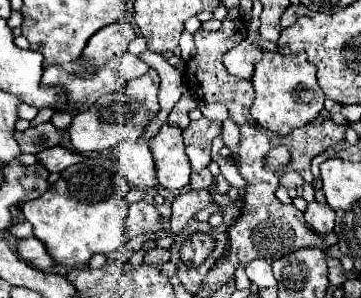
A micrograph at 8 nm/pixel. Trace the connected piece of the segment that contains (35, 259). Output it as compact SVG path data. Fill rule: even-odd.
M34 236L18 240L16 248L18 248L18 254L38 270L48 270L50 266L54 266L54 260L46 252L46 246L40 240L36 240Z

